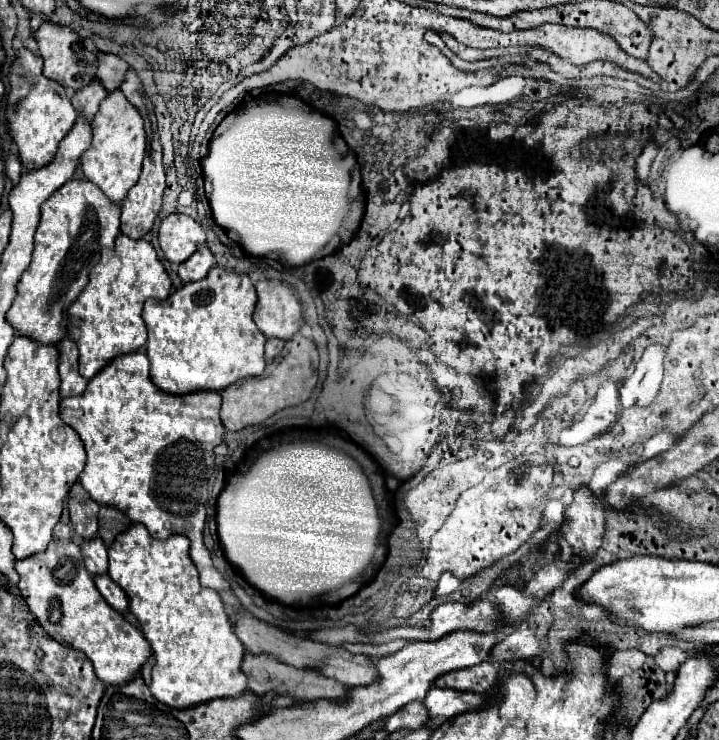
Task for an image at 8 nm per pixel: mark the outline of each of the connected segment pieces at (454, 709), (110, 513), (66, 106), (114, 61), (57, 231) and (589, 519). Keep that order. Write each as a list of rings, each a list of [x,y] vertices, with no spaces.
[[[430,687],[424,699],[430,719],[450,719],[454,715],[478,709],[486,705],[486,693],[472,693],[472,691],[454,691],[454,689],[440,689]]]
[[[100,505],[100,513],[98,513],[98,525],[100,525],[100,537],[106,545],[110,545],[114,541],[114,537],[124,531],[132,521],[120,511],[120,509],[114,509],[114,507],[108,507],[108,505]]]
[[[20,47],[18,59],[10,67],[8,79],[12,85],[8,111],[6,111],[10,135],[18,145],[18,155],[24,169],[32,171],[48,165],[54,159],[58,143],[64,139],[64,135],[72,129],[76,121],[76,109],[70,101],[66,87],[58,85],[58,81],[54,79],[44,77],[42,57],[34,55],[26,47]]]
[[[98,51],[96,59],[98,59],[98,79],[102,81],[102,85],[108,91],[118,89],[120,83],[122,83],[122,79],[124,79],[124,73],[128,69],[126,61],[120,59],[118,55],[102,53],[102,51]]]
[[[70,179],[50,195],[34,235],[34,253],[18,281],[18,295],[6,313],[12,327],[42,343],[58,343],[66,333],[66,309],[82,293],[100,251],[114,245],[120,233],[120,203],[110,201],[88,179]]]
[[[588,485],[574,491],[572,503],[566,507],[562,533],[572,545],[574,555],[582,561],[592,559],[600,549],[604,533],[604,503]]]

